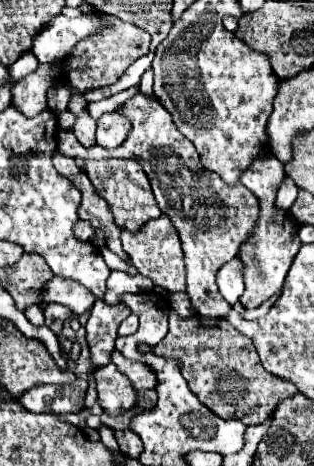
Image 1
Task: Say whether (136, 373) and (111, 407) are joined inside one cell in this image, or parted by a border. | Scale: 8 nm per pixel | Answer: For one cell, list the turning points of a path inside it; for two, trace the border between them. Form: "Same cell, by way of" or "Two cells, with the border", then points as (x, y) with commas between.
Two cells, with the border (110, 362), (114, 363), (117, 366), (117, 369), (125, 374), (125, 377), (131, 382), (131, 385), (136, 389), (137, 392)

